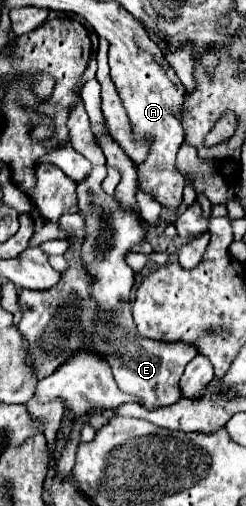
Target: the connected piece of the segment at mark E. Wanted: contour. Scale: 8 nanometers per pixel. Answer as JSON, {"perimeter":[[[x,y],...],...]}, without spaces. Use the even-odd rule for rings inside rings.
{"perimeter":[[[64,215],[60,219],[60,227],[72,233],[70,249],[66,259],[70,269],[62,273],[62,279],[56,287],[48,291],[28,291],[20,289],[20,307],[24,311],[18,331],[22,339],[26,339],[28,365],[34,369],[38,379],[52,375],[74,351],[90,349],[98,353],[110,365],[114,373],[116,385],[130,395],[144,399],[144,407],[156,409],[164,405],[176,403],[182,393],[178,381],[184,373],[184,367],[198,355],[198,347],[192,343],[158,343],[136,333],[130,301],[122,303],[122,311],[118,315],[110,315],[110,311],[94,311],[94,303],[90,303],[90,275],[86,275],[86,267],[82,267],[80,247],[82,239],[82,217],[80,215]]]}

